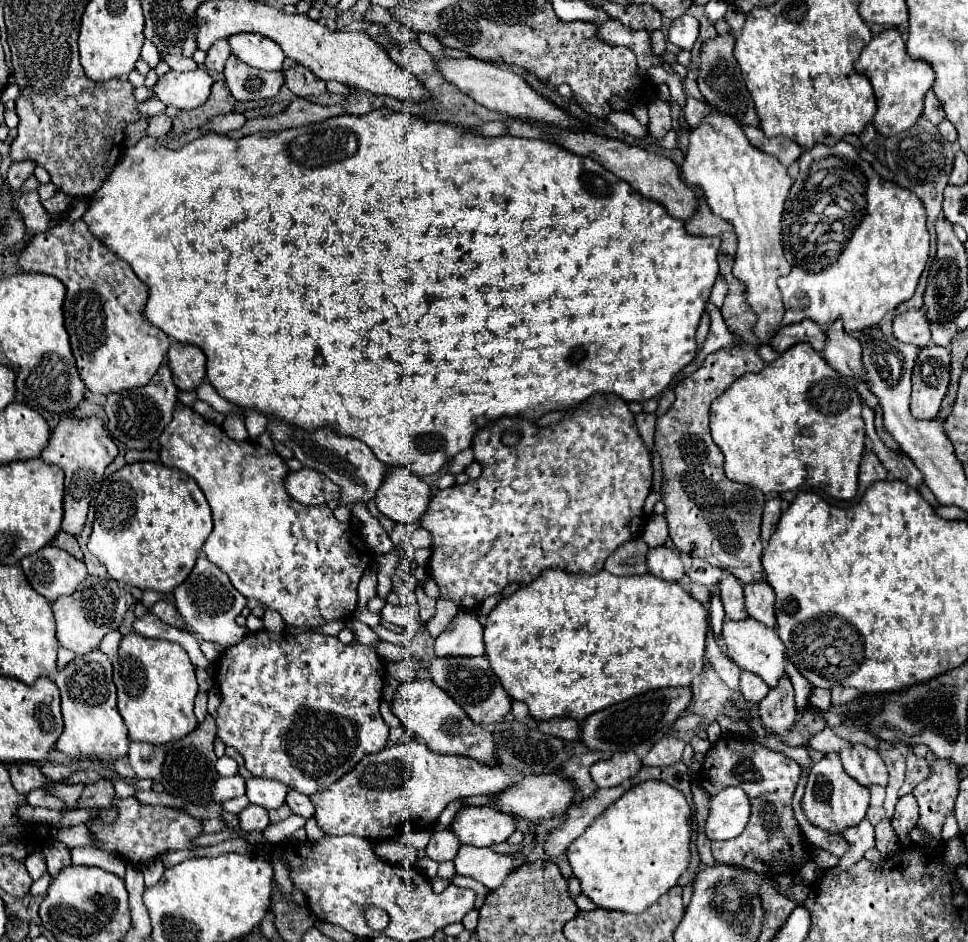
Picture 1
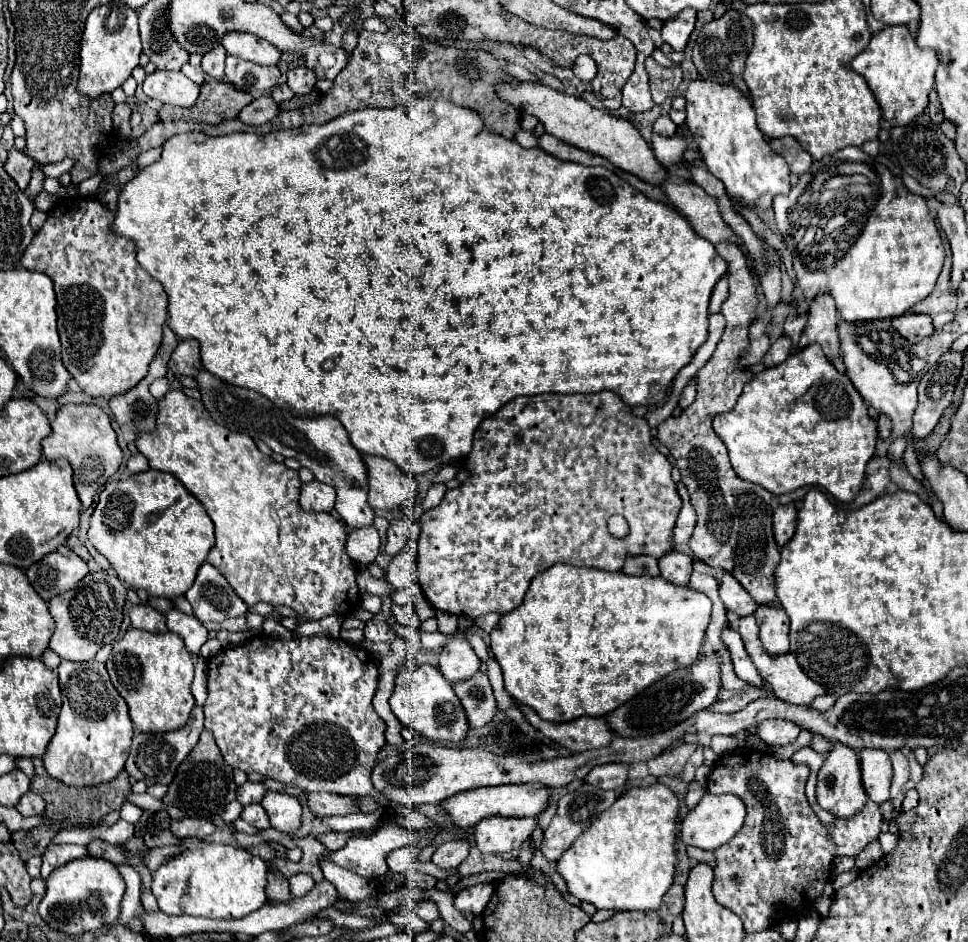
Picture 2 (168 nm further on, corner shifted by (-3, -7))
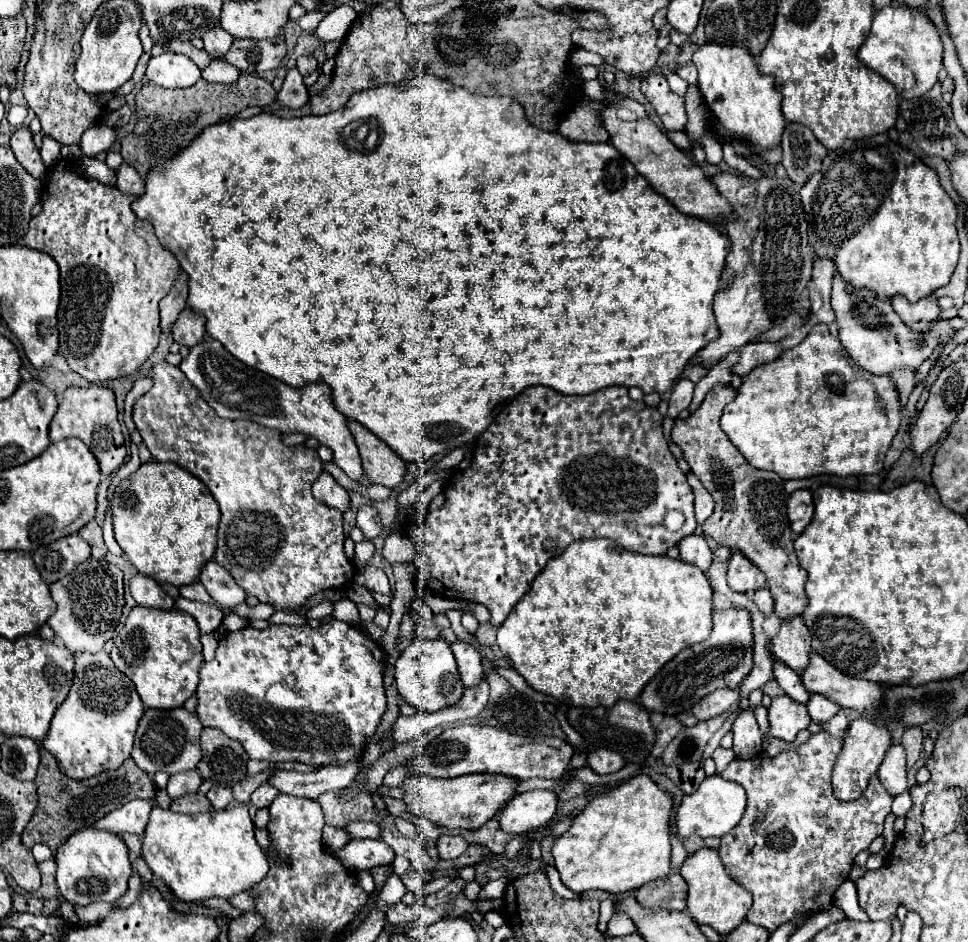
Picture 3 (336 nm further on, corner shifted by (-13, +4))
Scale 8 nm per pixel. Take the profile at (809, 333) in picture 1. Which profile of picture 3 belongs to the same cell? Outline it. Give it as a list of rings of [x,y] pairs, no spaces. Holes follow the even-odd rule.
[[[770,342],[746,344],[740,350],[740,358],[732,366],[732,372],[738,374],[738,376],[744,376],[744,374],[752,372],[756,366],[760,366],[764,362],[772,362],[776,354],[782,354],[782,348],[778,344],[770,344]]]

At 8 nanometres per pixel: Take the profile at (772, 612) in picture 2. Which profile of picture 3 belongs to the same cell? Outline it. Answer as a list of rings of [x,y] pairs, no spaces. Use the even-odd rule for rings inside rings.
[[[802,618],[782,622],[780,632],[770,642],[770,652],[776,656],[778,662],[786,664],[798,674],[808,666],[812,646],[808,628],[804,626]]]

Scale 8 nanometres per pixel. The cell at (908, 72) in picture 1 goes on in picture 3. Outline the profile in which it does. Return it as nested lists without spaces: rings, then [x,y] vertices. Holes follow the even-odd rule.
[[[886,6],[876,12],[872,30],[858,50],[858,58],[894,84],[900,98],[918,98],[928,92],[942,68],[942,42],[932,22],[918,10],[906,6]]]

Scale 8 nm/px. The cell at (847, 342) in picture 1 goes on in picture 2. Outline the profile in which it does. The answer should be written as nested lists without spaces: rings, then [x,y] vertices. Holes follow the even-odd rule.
[[[818,293],[808,311],[808,325],[798,341],[798,347],[818,343],[828,361],[840,359],[840,337],[838,337],[838,311],[834,299],[826,293]]]

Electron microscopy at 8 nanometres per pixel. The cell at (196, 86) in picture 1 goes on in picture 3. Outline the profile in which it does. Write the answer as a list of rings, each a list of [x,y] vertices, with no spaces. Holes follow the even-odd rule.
[[[170,50],[150,58],[146,68],[146,78],[162,88],[188,88],[200,80],[200,74],[200,68],[190,58]]]

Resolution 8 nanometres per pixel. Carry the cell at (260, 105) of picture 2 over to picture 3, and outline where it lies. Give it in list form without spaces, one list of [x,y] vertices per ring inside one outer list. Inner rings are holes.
[[[290,68],[276,100],[280,100],[288,108],[302,108],[308,102],[308,98],[310,94],[302,82],[302,74],[296,68]]]

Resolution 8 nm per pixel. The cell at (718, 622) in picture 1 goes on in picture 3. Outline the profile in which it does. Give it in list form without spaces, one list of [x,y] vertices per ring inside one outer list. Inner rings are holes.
[[[778,660],[774,662],[774,678],[778,680],[778,684],[784,688],[784,692],[798,704],[808,704],[810,700],[810,692],[804,688],[800,674],[792,672],[792,668],[780,664]]]

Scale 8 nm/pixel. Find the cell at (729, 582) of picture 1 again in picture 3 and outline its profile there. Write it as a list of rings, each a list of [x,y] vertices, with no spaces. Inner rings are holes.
[[[732,552],[728,562],[728,586],[734,592],[750,592],[764,584],[764,572],[758,566],[754,566],[742,552]]]

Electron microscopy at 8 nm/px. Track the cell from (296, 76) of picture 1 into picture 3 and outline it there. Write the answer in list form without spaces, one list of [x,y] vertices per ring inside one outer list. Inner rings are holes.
[[[300,56],[298,62],[296,62],[296,68],[300,70],[302,76],[308,76],[308,74],[312,74],[318,68],[318,64],[316,64],[314,56]]]

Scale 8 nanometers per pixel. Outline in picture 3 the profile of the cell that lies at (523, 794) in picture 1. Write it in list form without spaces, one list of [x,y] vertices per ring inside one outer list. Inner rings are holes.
[[[416,774],[406,778],[400,788],[404,790],[402,802],[412,810],[412,814],[426,818],[438,826],[476,830],[494,818],[500,808],[514,796],[518,780],[508,780],[508,776],[480,776],[468,774],[458,778],[432,778],[426,774]]]

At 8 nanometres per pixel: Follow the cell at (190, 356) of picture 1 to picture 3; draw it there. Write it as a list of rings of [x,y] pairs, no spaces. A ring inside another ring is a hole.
[[[186,306],[172,326],[172,336],[180,346],[192,348],[192,344],[198,344],[206,336],[204,324],[206,324],[206,318],[194,312],[190,306]]]

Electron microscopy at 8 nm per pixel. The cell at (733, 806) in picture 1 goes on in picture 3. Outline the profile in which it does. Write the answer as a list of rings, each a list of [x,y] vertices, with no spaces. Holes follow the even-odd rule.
[[[720,774],[706,776],[696,792],[686,794],[676,810],[676,832],[680,838],[688,838],[690,834],[698,834],[700,838],[716,836],[730,832],[738,820],[742,818],[746,808],[746,792],[742,786],[724,780]]]

